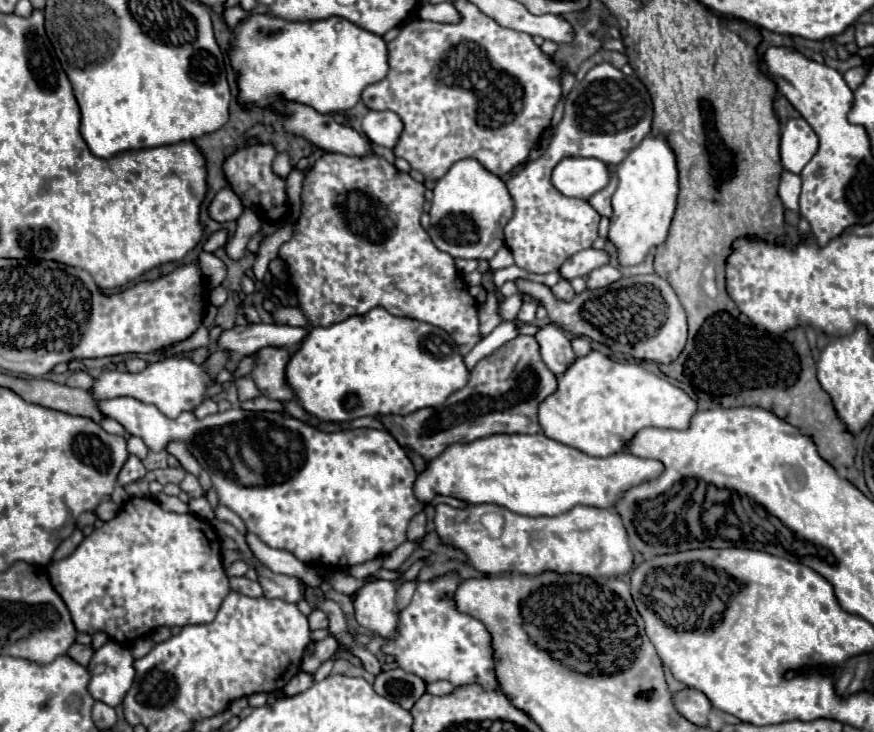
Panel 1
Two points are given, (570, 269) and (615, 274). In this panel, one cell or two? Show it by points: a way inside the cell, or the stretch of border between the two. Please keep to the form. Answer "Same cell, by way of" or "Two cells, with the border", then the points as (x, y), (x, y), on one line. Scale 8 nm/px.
Two cells, with the border (585, 278), (588, 277), (588, 275), (593, 270), (596, 270), (601, 266), (606, 266), (607, 264), (609, 264)

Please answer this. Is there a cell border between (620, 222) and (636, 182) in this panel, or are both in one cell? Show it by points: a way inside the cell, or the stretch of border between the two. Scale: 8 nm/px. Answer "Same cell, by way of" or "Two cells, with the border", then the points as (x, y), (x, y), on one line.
Same cell, by way of (632, 219)

